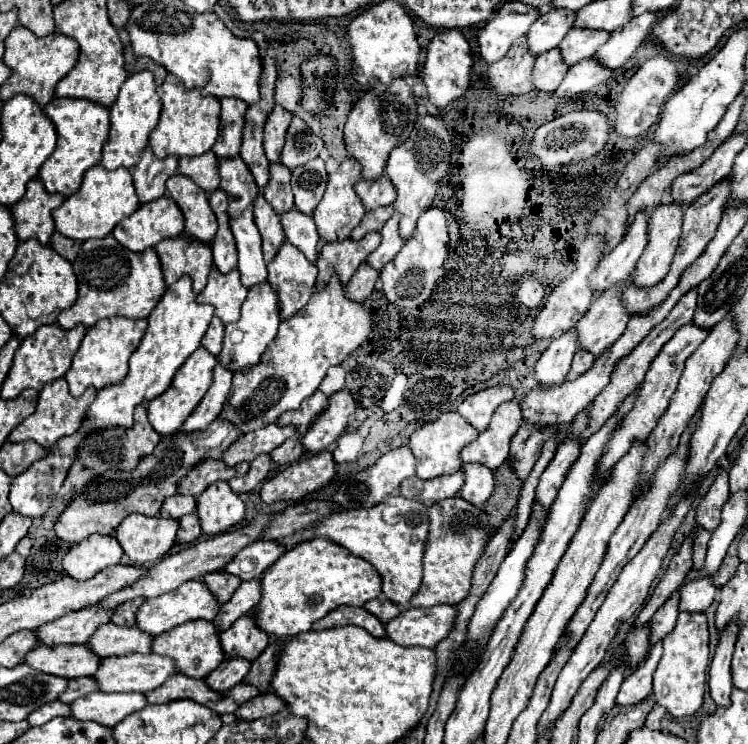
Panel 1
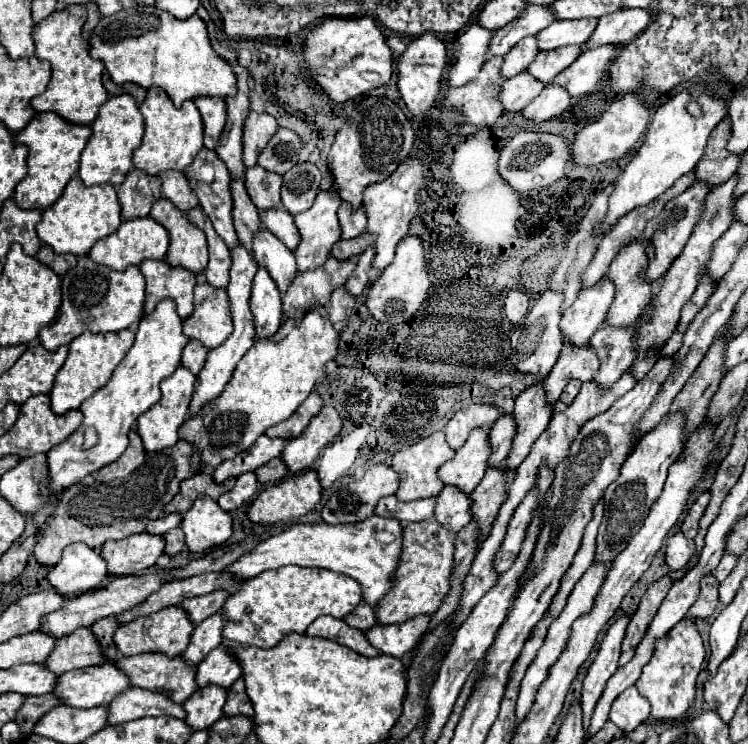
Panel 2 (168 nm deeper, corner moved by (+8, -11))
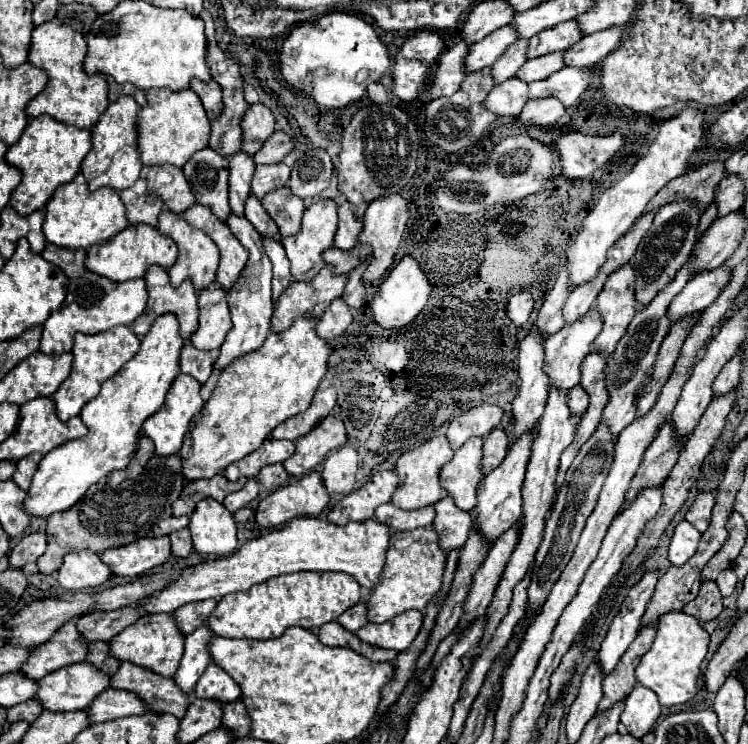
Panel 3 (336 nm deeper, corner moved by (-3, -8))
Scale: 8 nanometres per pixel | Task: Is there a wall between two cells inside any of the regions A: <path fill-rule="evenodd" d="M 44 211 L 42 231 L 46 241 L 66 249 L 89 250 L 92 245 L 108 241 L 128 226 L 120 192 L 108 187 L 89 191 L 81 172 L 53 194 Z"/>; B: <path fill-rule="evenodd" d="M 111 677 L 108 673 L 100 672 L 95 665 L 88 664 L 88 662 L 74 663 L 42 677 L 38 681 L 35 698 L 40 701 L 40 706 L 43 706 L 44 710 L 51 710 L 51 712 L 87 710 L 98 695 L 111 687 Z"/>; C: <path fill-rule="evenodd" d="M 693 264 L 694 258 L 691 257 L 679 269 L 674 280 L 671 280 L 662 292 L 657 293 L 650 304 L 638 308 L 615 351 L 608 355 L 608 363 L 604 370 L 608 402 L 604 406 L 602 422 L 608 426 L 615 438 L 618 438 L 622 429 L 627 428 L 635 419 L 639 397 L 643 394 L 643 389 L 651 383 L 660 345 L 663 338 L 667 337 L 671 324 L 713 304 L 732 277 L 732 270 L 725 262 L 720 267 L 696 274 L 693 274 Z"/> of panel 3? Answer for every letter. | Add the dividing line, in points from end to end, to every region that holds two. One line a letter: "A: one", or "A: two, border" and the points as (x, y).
A: one
B: one
C: two, border (694, 274), (670, 301), (667, 315), (672, 323)

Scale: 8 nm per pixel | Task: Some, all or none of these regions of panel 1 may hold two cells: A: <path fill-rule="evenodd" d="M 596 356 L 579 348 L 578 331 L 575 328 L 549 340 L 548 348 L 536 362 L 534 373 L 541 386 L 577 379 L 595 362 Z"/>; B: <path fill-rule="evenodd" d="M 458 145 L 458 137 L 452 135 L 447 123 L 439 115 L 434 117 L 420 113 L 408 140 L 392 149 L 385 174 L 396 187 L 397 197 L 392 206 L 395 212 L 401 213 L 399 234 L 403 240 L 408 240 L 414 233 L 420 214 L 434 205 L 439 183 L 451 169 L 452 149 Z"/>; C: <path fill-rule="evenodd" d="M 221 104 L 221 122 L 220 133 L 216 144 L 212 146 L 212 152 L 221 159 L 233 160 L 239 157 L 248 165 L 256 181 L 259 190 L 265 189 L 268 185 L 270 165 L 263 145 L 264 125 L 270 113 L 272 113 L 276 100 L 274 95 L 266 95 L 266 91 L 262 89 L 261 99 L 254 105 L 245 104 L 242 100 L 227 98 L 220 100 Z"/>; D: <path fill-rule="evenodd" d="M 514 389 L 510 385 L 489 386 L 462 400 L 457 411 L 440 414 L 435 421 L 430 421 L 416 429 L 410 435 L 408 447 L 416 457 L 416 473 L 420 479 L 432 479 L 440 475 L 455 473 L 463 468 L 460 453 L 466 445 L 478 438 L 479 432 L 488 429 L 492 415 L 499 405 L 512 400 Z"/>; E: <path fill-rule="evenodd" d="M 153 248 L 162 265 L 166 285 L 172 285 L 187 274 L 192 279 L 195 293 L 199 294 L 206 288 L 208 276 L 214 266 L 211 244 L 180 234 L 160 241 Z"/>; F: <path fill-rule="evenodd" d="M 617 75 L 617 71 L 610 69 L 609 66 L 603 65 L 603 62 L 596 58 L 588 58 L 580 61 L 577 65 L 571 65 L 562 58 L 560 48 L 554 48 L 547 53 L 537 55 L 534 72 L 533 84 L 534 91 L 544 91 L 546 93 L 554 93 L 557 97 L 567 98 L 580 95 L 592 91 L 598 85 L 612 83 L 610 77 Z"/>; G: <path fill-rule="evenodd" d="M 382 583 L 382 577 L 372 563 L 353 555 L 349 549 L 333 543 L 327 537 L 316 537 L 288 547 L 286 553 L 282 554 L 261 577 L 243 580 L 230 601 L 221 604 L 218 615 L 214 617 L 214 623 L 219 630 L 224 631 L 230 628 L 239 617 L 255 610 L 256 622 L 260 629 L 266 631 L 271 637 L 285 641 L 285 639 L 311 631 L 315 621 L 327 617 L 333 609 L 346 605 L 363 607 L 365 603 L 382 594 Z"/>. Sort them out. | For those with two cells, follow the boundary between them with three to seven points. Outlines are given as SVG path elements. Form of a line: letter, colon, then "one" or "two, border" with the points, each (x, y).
A: two, border (578, 347), (573, 354), (566, 373), (566, 379)
B: one
C: two, border (249, 105), (241, 133), (239, 155)
D: two, border (456, 412), (459, 412), (478, 432)
E: one
F: two, border (570, 66), (563, 80), (552, 92)
G: two, border (260, 577), (261, 597), (255, 609)

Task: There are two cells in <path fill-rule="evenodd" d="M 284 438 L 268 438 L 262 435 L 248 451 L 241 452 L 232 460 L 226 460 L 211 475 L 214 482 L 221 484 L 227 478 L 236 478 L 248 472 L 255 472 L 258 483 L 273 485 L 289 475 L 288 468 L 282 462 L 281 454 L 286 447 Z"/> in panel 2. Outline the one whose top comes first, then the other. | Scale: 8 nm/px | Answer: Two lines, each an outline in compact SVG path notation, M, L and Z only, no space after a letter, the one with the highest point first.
M262 435L255 444L252 444L251 448L248 448L248 451L241 452L236 458L226 460L215 470L212 470L212 479L222 485L227 478L236 478L248 472L255 472L257 468L267 464L269 460L281 457L286 443L284 438L272 440L272 438Z
M281 457L269 460L267 464L263 464L255 471L258 483L262 485L273 485L289 475L288 468Z

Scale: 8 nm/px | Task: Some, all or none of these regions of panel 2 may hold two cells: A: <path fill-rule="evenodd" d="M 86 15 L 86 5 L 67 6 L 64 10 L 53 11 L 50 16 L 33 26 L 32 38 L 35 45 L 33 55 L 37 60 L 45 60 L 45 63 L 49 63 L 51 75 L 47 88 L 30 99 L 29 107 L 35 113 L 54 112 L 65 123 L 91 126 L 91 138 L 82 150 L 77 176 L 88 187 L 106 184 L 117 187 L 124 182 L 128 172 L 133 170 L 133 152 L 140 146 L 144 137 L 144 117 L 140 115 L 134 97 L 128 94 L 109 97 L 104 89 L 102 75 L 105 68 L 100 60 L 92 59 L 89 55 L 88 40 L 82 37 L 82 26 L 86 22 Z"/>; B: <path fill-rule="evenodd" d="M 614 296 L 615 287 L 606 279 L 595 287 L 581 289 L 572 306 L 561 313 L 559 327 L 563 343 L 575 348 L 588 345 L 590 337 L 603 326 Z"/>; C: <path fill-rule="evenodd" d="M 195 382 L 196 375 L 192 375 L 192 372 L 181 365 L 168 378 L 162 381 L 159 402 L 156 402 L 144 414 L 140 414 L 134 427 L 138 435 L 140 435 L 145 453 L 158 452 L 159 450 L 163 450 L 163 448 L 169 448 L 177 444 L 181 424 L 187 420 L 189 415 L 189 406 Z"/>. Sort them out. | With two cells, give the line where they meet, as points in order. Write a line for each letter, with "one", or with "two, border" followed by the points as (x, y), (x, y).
A: two, border (108, 96), (97, 110), (91, 125)
B: one
C: one

